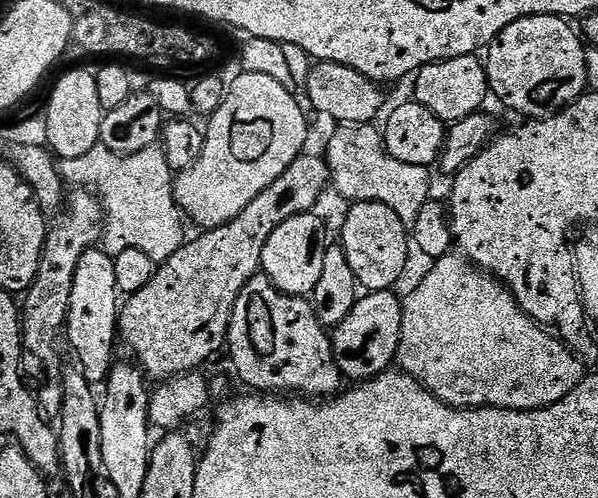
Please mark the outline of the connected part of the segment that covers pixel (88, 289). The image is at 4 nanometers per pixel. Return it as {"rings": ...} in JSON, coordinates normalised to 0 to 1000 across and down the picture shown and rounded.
{"rings":[[[169,496],[142,508],[125,540],[117,612],[109,655],[109,681],[135,729],[135,747],[154,773],[169,773],[181,763],[192,729],[192,689],[199,677],[202,590],[194,566],[191,514]]]}

